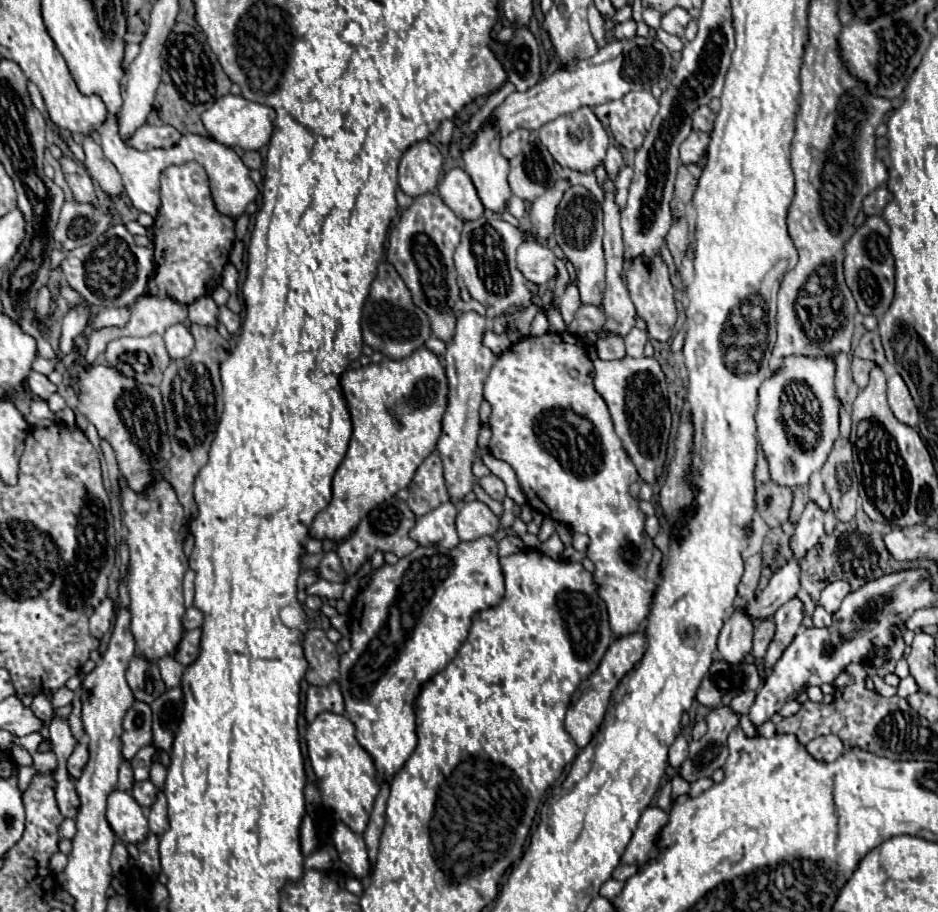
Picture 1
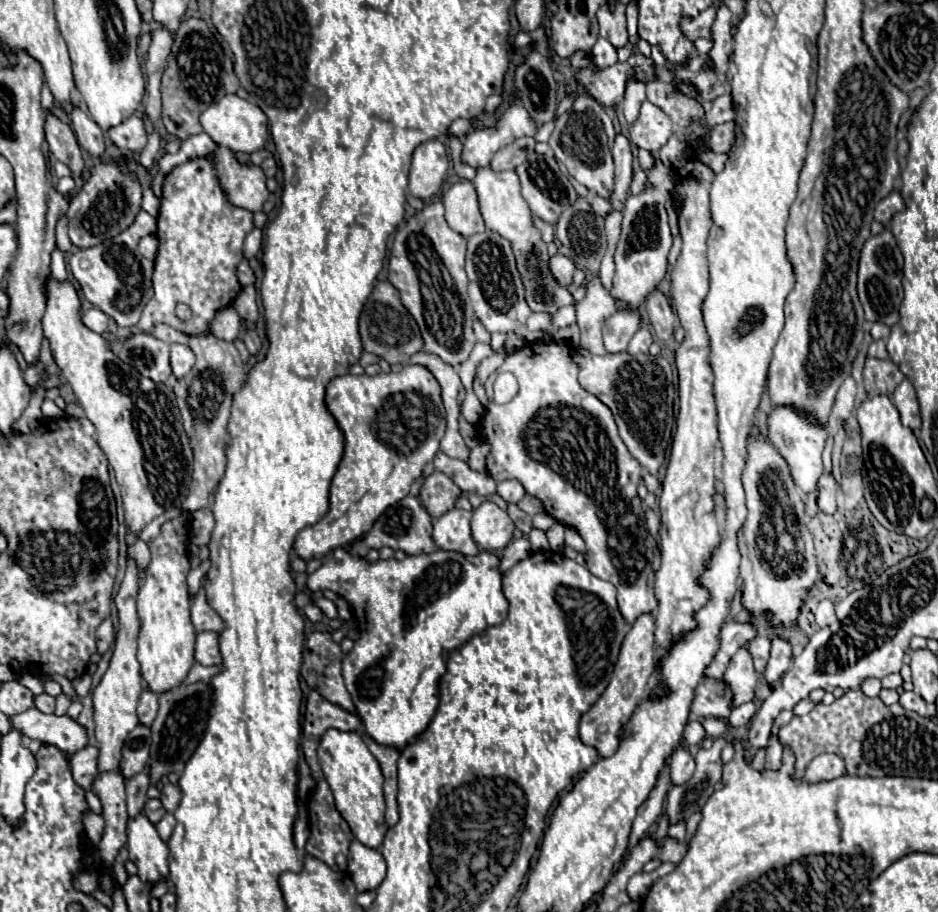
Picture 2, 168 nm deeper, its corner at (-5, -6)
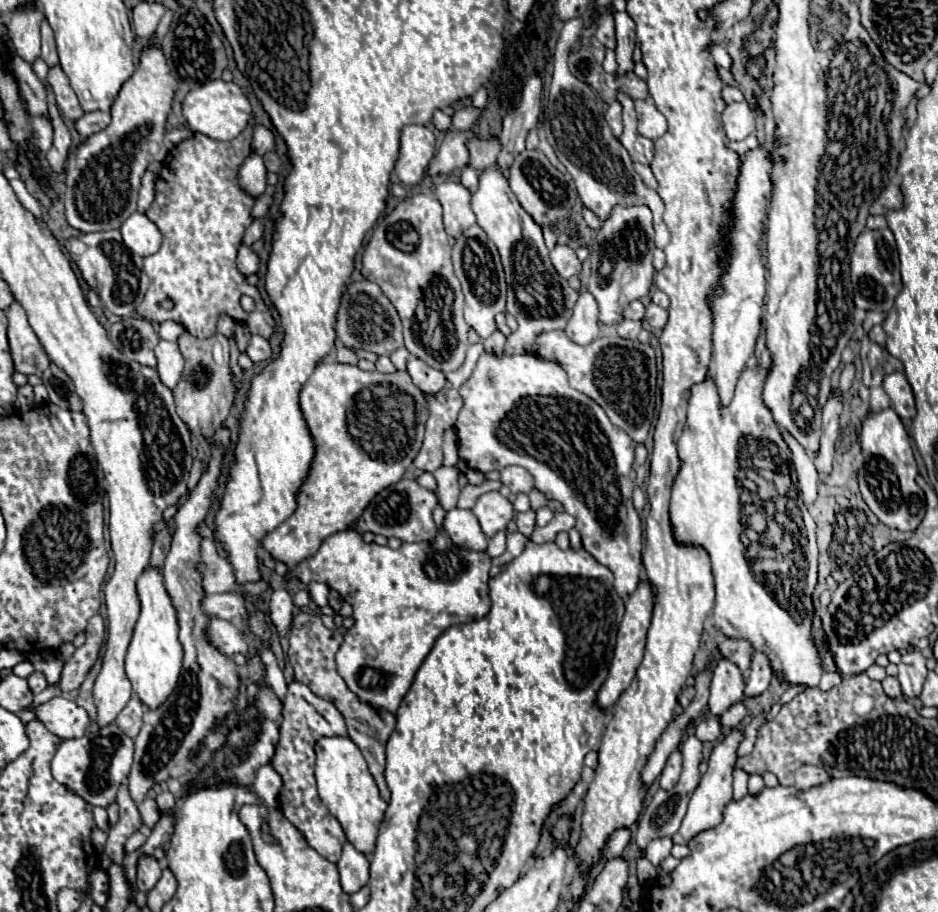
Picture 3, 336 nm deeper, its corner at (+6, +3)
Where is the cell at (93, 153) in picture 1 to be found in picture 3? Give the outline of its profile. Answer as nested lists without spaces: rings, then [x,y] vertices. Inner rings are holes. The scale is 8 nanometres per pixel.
[[[53,67],[49,69],[49,75],[47,75],[47,81],[51,83],[53,91],[55,91],[55,97],[57,97],[57,107],[61,111],[63,117],[67,117],[69,121],[77,121],[77,117],[83,117],[83,109],[69,85],[69,79],[65,77],[65,73],[61,71],[61,67]]]

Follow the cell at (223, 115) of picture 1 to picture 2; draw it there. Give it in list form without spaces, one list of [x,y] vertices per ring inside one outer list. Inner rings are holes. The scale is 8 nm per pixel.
[[[226,94],[222,100],[208,106],[200,114],[200,124],[202,124],[204,132],[216,144],[230,148],[234,152],[256,152],[256,150],[264,148],[266,138],[268,138],[268,118],[266,118],[266,114],[256,104],[250,104],[248,100],[238,98],[236,94]]]

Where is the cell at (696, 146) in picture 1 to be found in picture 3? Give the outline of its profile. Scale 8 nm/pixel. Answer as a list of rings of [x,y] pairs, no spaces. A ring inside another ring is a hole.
[[[729,103],[721,115],[725,135],[731,141],[741,141],[755,131],[755,115],[747,103]]]

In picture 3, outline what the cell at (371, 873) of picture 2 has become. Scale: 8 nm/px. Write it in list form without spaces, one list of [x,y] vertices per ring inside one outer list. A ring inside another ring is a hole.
[[[351,843],[343,845],[343,853],[337,867],[345,893],[355,893],[369,881],[369,861]]]

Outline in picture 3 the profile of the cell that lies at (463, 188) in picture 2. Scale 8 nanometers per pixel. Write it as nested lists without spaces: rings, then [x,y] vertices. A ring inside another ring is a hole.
[[[443,181],[435,187],[435,197],[443,205],[445,231],[459,237],[467,227],[475,225],[475,213],[469,207],[471,193],[459,181]]]

